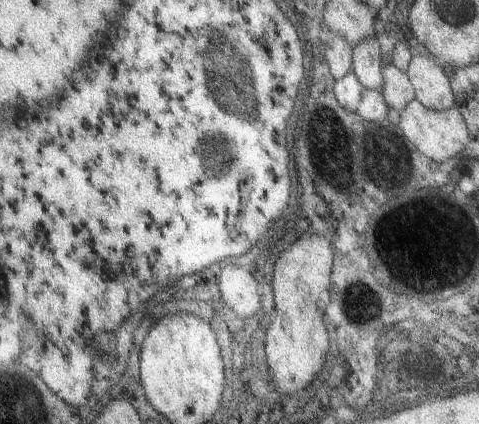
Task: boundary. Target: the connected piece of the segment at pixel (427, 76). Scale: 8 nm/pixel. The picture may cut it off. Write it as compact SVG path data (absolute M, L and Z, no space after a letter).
M430 56L411 57L403 72L413 90L413 100L430 110L453 108L454 101L447 76Z

